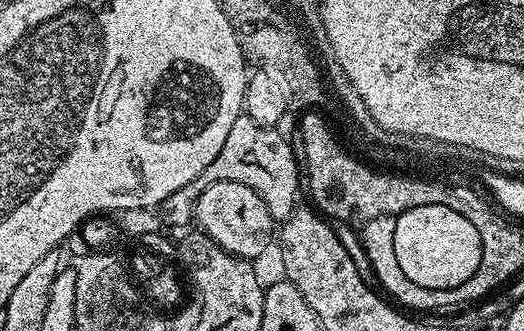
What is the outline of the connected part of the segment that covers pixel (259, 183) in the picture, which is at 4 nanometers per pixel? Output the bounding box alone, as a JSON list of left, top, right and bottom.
[163,115,302,226]

